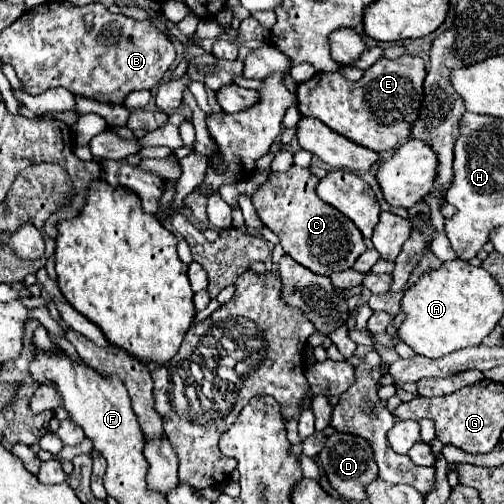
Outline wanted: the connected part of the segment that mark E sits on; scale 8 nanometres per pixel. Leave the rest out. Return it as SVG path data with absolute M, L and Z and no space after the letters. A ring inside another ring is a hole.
M403 55L399 59L381 57L359 81L349 81L339 71L315 73L297 87L299 111L301 115L323 121L339 135L363 147L389 151L395 149L399 141L409 139L409 129L413 127L413 121L419 119L425 73L425 61L413 55Z

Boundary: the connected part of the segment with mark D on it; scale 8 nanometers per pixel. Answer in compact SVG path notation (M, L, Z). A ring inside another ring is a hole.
M335 433L331 437L327 437L327 443L323 447L323 451L319 453L319 461L325 467L325 473L329 477L331 487L345 499L353 499L353 501L363 501L365 497L365 485L369 485L369 481L375 481L379 477L377 471L377 463L373 457L373 449L369 449L369 443L363 437L351 435L351 433Z

